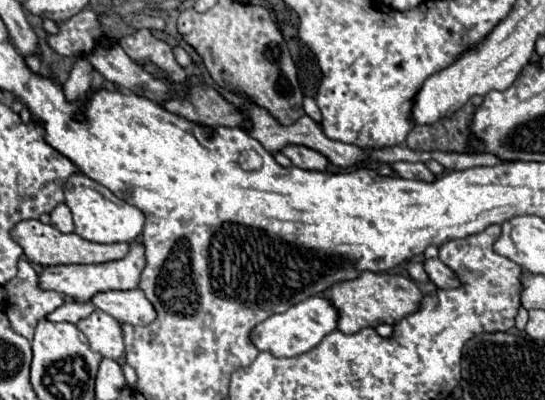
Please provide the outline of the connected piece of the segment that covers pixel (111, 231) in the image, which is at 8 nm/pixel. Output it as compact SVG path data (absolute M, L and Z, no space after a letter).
M83 173L71 175L71 179L67 181L65 205L73 213L75 233L87 241L93 241L93 243L129 243L129 241L137 239L143 231L145 217L137 207L115 197L107 187L89 179Z

